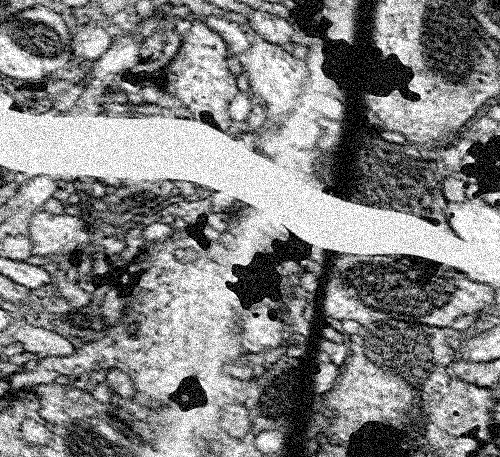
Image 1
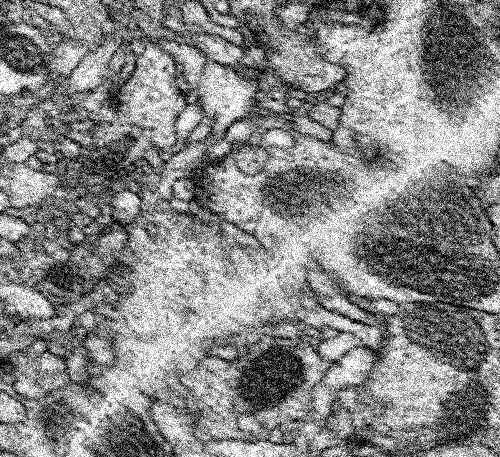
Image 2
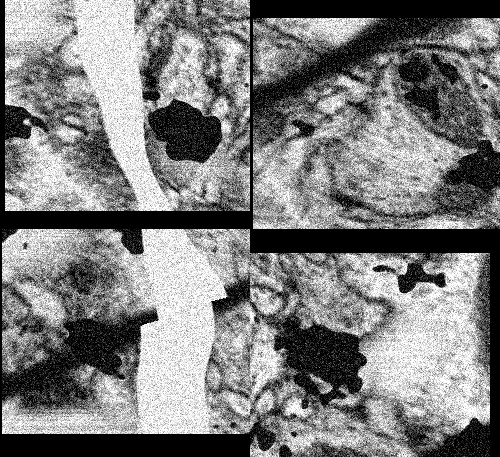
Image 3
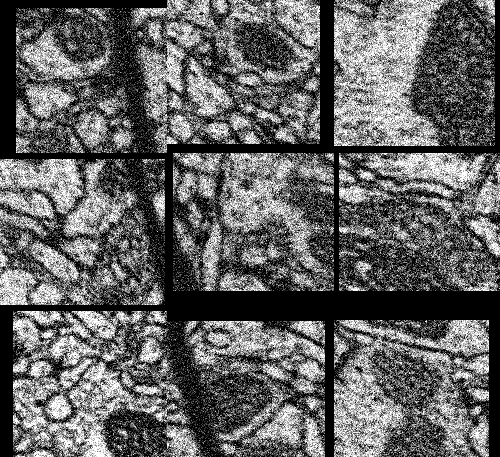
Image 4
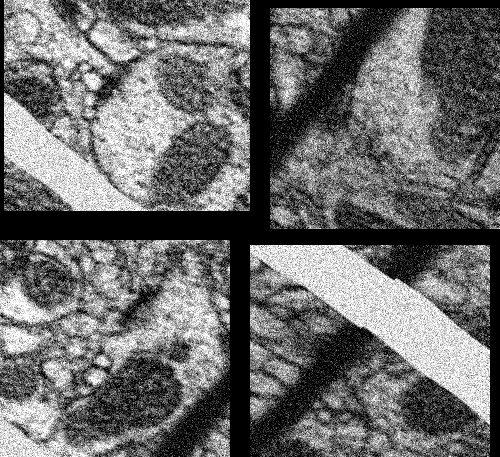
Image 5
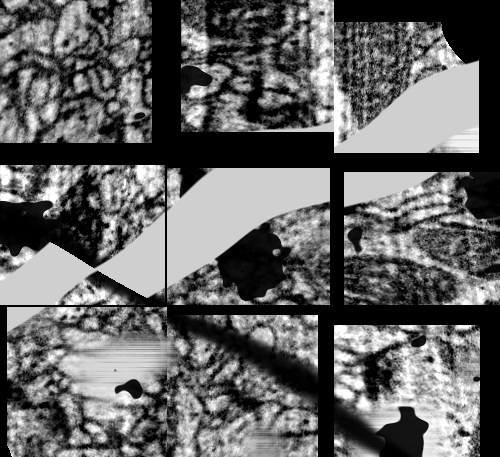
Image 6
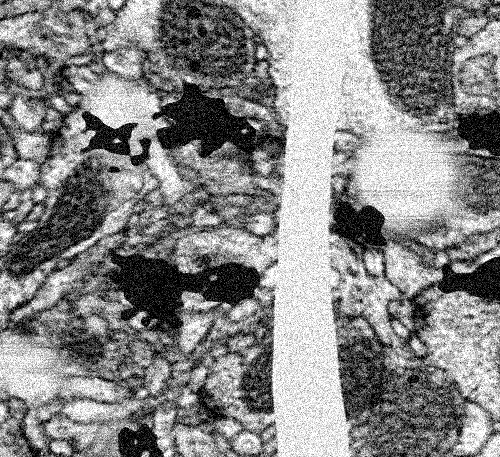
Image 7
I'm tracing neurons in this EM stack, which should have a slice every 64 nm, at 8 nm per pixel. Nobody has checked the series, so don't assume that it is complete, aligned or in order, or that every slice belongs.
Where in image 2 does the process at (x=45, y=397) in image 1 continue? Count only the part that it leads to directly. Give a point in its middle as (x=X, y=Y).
(x=27, y=383)

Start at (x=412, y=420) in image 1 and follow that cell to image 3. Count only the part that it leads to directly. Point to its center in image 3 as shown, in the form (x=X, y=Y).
(x=442, y=155)

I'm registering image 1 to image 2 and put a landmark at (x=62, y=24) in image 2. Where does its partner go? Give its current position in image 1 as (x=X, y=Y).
(x=87, y=6)

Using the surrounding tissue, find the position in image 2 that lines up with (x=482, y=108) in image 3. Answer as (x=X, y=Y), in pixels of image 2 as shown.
(x=493, y=344)

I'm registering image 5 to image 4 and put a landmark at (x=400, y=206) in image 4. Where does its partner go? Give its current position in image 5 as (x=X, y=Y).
(x=405, y=188)

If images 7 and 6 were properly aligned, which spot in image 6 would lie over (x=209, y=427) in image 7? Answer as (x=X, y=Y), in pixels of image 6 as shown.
(x=241, y=421)

